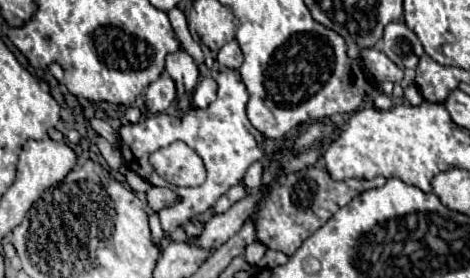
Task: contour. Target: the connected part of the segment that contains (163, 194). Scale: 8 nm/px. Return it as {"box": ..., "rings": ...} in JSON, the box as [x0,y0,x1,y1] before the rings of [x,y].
{"box":[146,187,180,211],"rings":[[[150,187],[146,197],[148,197],[148,205],[154,211],[160,211],[164,207],[172,207],[174,203],[180,201],[180,197],[172,189],[166,189],[166,187]]]}

